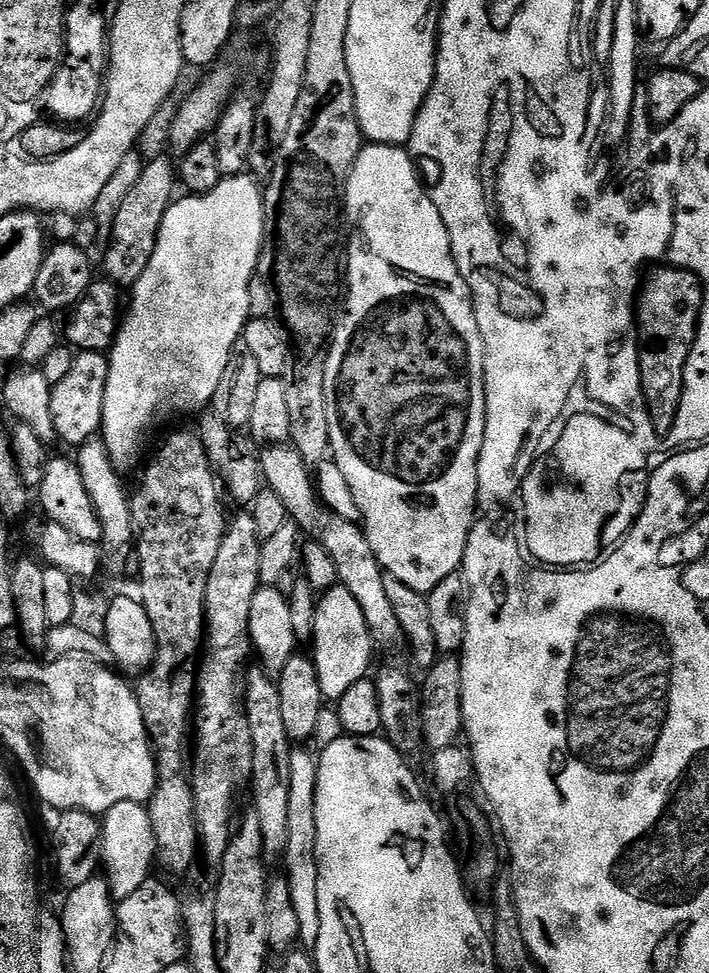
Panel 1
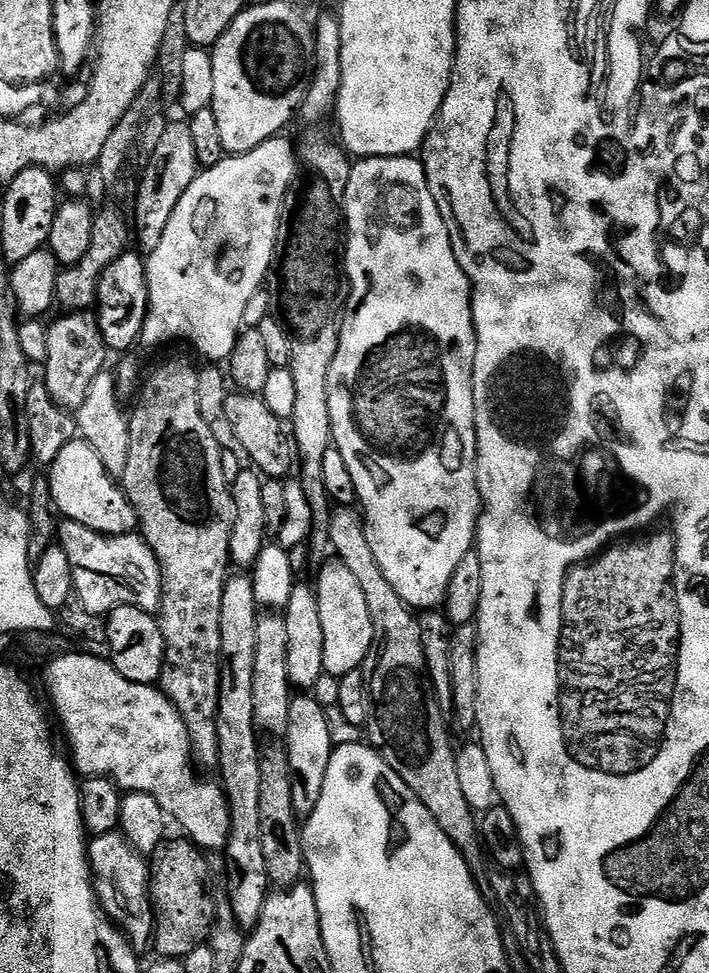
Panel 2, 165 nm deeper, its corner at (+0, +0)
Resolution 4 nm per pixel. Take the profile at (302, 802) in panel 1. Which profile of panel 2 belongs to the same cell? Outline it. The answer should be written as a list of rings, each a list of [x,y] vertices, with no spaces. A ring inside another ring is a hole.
[[[312,694],[293,695],[289,706],[286,753],[292,780],[293,810],[298,814],[307,814],[314,810],[316,800],[320,797],[320,787],[334,751],[332,728],[328,725],[323,706]]]

